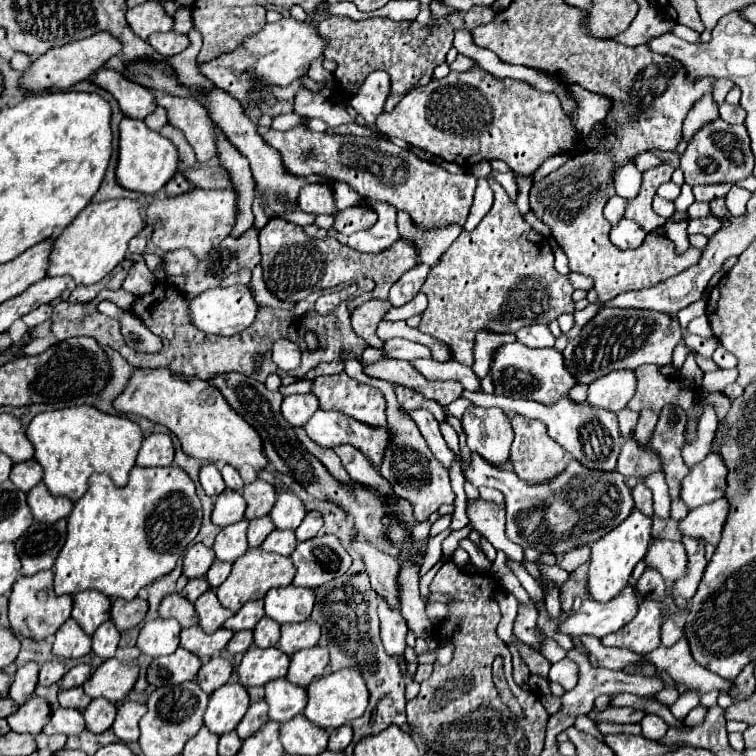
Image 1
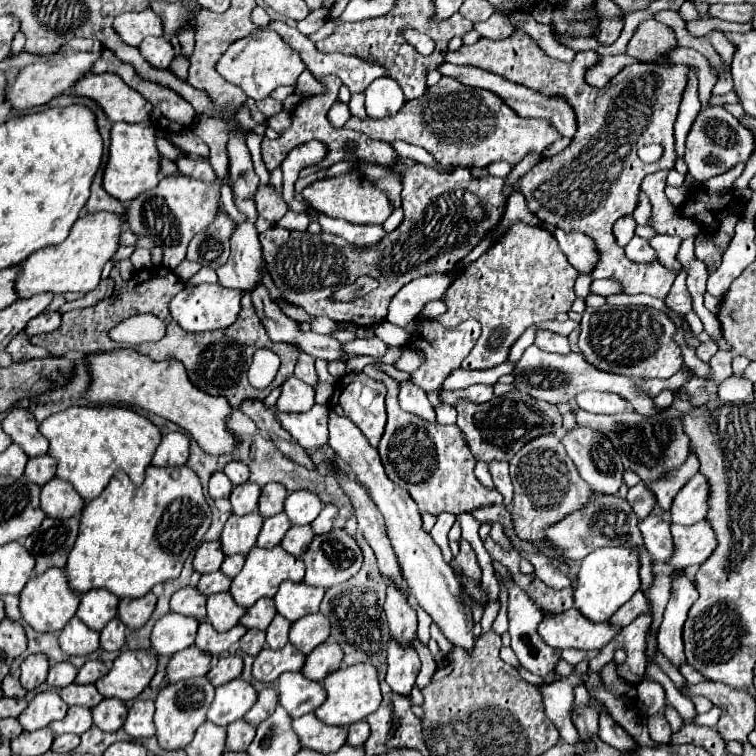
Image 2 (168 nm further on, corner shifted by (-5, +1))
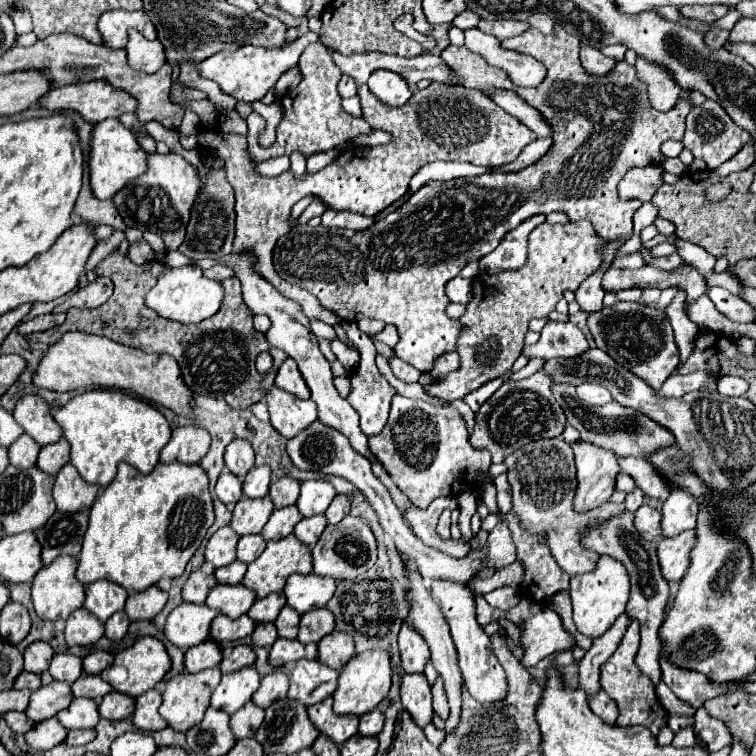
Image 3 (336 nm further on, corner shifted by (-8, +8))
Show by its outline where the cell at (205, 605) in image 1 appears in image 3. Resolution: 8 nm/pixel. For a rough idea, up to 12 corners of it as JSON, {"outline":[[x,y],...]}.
{"outline":[[218,584],[206,604],[230,618],[246,614],[256,592]]}

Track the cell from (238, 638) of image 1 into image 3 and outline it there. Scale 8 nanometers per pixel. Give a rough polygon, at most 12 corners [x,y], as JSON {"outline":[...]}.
{"outline":[[262,622],[252,632],[256,646],[270,648],[278,638],[272,622]]}

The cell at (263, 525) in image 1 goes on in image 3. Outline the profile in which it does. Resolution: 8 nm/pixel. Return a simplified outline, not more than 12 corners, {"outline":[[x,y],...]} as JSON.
{"outline":[[296,506],[276,508],[262,536],[280,540],[294,532],[302,520]]}

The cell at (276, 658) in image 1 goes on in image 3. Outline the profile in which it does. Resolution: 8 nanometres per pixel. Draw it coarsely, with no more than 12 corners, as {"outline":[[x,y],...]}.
{"outline":[[278,638],[270,664],[280,668],[300,658],[316,658],[316,644]]}

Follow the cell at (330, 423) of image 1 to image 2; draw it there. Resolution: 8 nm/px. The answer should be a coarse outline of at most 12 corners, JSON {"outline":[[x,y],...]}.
{"outline":[[329,407],[277,413],[281,425],[305,447],[327,445]]}

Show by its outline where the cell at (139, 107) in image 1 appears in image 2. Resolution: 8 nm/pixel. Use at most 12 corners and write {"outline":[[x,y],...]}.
{"outline":[[87,73],[73,93],[113,123],[141,123],[153,105],[115,73]]}

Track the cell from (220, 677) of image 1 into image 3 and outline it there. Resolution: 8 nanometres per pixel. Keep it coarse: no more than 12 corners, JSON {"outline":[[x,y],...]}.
{"outline":[[246,644],[234,646],[224,656],[222,674],[252,666],[256,654]]}

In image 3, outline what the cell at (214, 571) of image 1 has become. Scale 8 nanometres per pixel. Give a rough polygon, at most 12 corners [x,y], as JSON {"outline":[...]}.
{"outline":[[260,534],[242,536],[238,560],[256,560],[266,546]]}

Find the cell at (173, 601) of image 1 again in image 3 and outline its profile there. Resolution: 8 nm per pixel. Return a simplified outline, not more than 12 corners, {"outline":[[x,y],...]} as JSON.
{"outline":[[194,570],[182,588],[184,602],[204,604],[214,576]]}

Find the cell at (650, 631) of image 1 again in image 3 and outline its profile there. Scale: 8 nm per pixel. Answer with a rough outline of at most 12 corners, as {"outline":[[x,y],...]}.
{"outline":[[640,624],[600,668],[600,686],[616,700],[620,726],[654,736],[668,714],[634,658]]}

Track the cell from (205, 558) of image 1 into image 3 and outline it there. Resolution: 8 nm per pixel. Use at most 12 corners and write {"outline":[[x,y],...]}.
{"outline":[[230,526],[208,540],[206,560],[214,568],[236,560],[240,536]]}

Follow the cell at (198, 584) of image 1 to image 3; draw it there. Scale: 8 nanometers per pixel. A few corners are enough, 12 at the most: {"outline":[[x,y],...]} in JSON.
{"outline":[[240,560],[214,572],[220,584],[240,584],[246,564]]}

